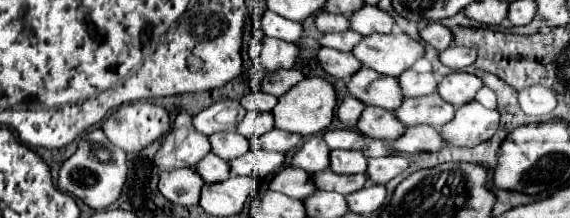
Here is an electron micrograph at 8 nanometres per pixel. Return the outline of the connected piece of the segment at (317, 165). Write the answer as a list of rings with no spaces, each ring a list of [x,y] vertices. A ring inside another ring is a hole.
[[[320,134],[304,140],[304,144],[300,144],[296,154],[292,156],[292,166],[302,168],[308,174],[316,174],[328,168],[328,162],[330,162],[330,148],[326,146]]]

